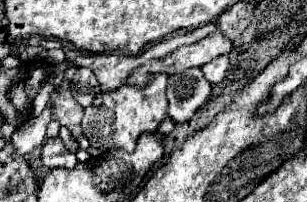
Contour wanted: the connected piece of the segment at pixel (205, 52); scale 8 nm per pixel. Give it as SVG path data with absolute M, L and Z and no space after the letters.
M215 30L213 34L209 34L207 38L203 38L197 44L177 48L167 58L149 60L147 64L143 64L135 72L131 72L131 76L127 78L127 84L145 86L147 84L147 74L157 74L157 72L177 74L177 72L193 68L193 66L205 66L213 58L217 58L221 54L229 54L233 48L235 48L233 40L225 38L225 34L221 34L219 30Z

